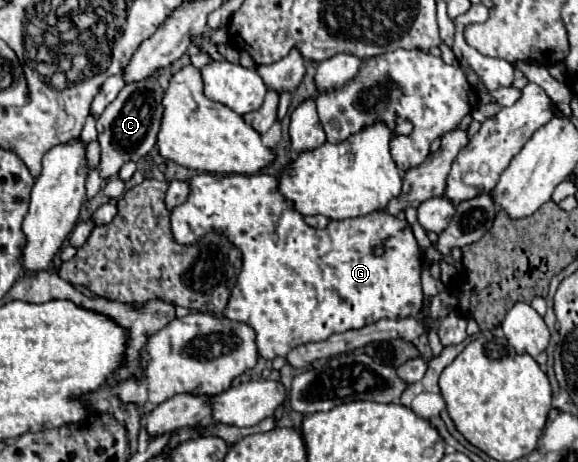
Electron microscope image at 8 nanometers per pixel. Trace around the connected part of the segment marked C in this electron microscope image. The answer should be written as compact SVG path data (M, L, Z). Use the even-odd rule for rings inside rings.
M162 69L150 77L150 81L142 81L142 85L126 85L118 97L106 107L102 117L98 119L98 143L100 143L100 177L110 179L118 175L120 167L128 161L142 161L152 147L156 145L156 135L158 135L158 125L162 117L162 85L158 83L158 75Z

